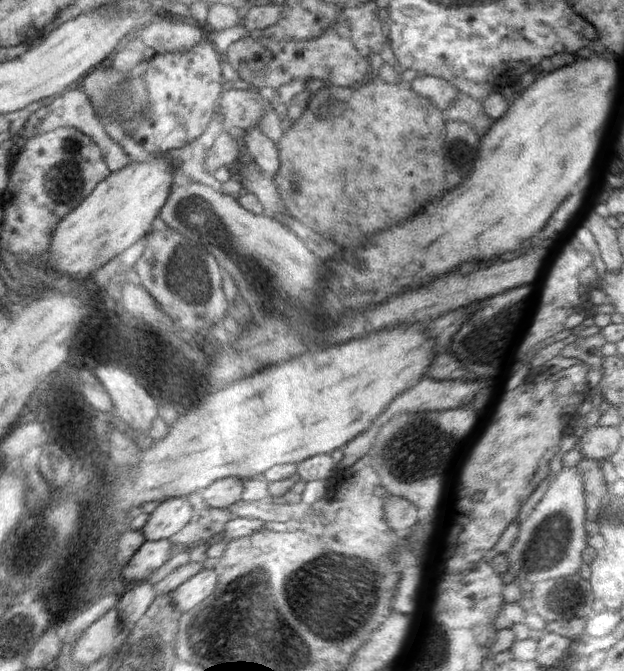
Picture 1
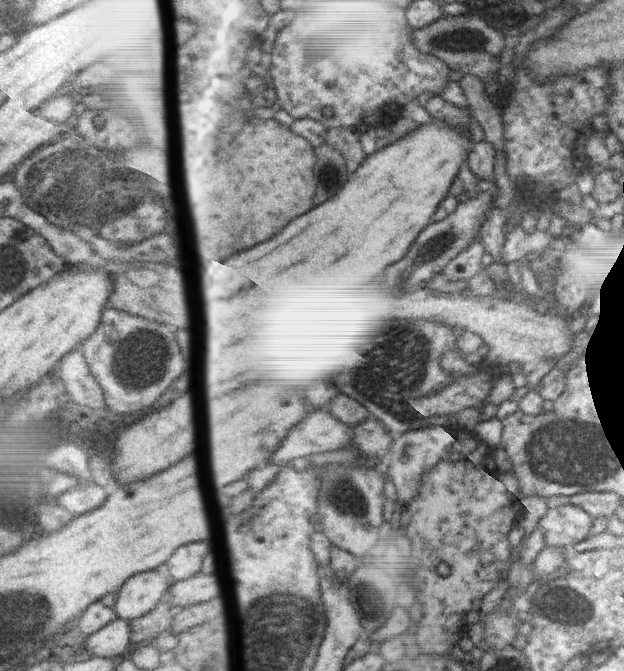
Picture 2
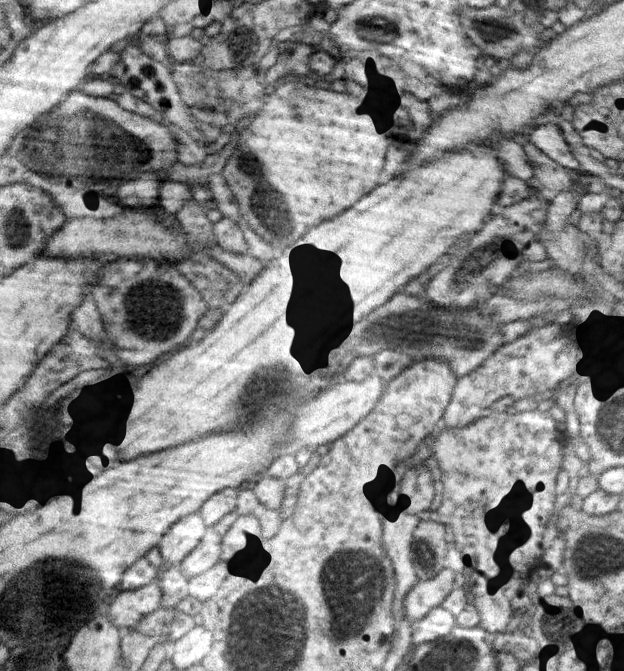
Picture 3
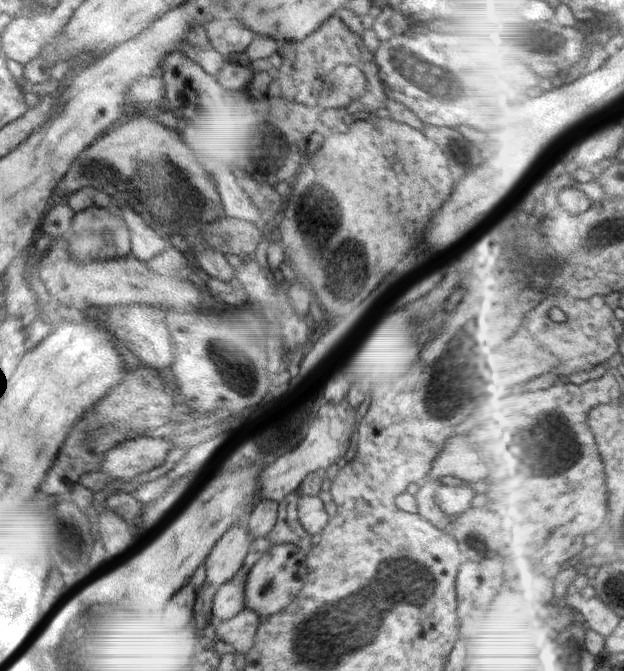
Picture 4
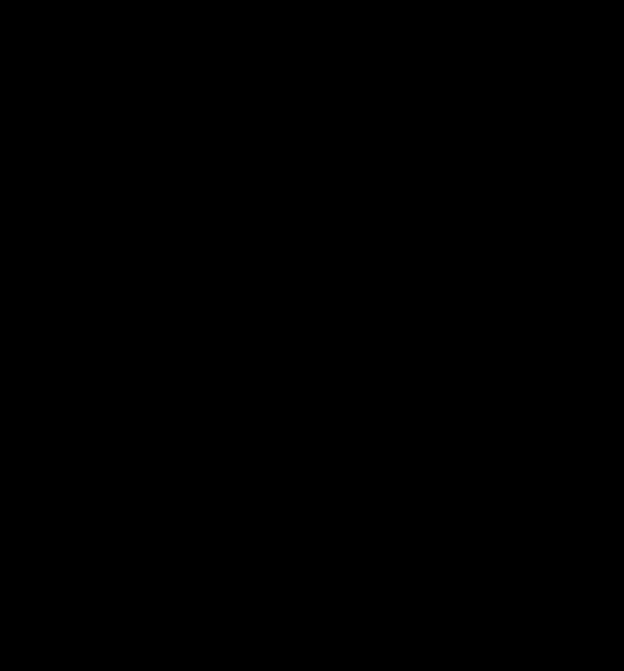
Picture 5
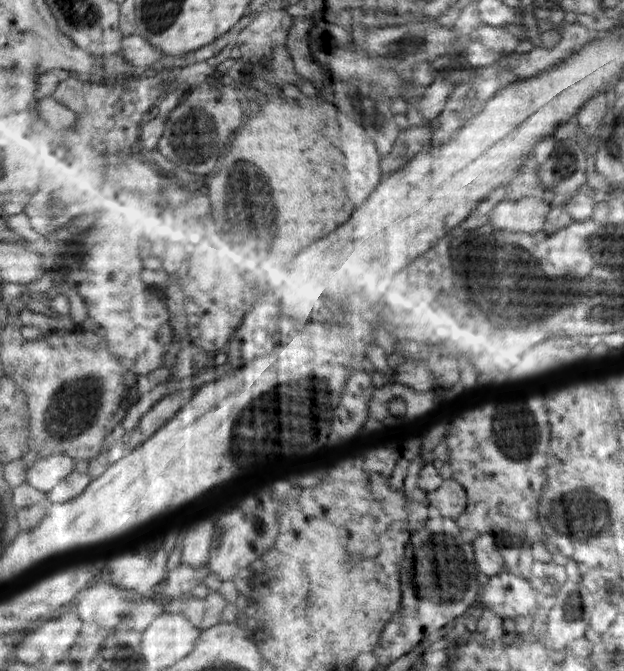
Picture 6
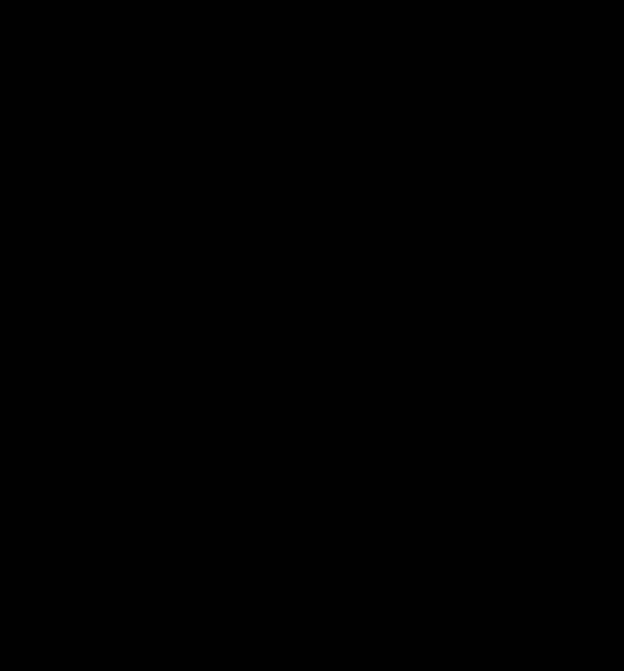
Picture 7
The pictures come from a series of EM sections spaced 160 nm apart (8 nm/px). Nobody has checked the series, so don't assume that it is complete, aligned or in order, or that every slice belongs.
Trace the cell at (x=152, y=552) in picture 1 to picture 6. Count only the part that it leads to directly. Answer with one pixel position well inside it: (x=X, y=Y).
(x=106, y=606)

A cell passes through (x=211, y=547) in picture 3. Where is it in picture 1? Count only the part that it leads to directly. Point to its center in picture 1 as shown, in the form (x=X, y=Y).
(x=263, y=510)

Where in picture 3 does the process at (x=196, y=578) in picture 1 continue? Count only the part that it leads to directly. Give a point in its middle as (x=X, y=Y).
(x=191, y=649)

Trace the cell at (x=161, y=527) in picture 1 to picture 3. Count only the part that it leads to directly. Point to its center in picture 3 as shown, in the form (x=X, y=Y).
(x=185, y=536)

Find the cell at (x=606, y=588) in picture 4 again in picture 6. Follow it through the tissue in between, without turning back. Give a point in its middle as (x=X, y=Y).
(x=604, y=586)

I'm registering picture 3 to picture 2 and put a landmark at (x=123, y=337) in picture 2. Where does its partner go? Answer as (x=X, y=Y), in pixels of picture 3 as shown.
(x=136, y=290)

